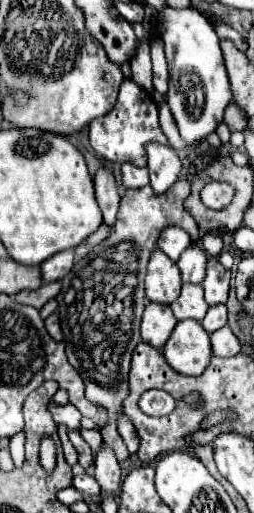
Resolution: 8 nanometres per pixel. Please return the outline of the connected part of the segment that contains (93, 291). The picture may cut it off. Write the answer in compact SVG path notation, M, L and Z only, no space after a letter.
M179 179L167 193L161 195L155 193L149 185L141 189L125 189L115 231L105 241L95 245L89 255L75 263L69 275L65 275L63 289L57 295L69 363L81 373L85 381L85 397L109 411L111 421L105 429L101 429L101 435L105 443L113 445L119 463L129 457L129 451L123 437L117 433L115 415L121 411L121 403L127 393L131 353L141 341L139 323L145 309L145 273L149 255L157 247L159 233L169 225L179 225L185 229L193 243L201 239L197 223L183 209L183 199L187 195L187 179Z

